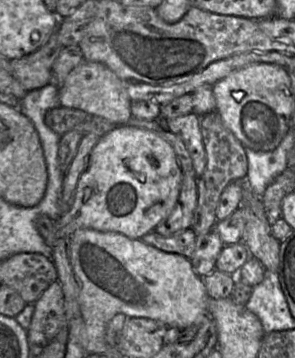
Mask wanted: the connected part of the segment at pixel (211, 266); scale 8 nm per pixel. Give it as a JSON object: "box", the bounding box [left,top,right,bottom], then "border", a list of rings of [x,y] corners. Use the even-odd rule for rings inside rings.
{"box":[190,228,224,278],"border":[[[215,228],[207,234],[196,236],[195,250],[190,261],[198,276],[204,278],[215,270],[217,258],[224,246]]]}

